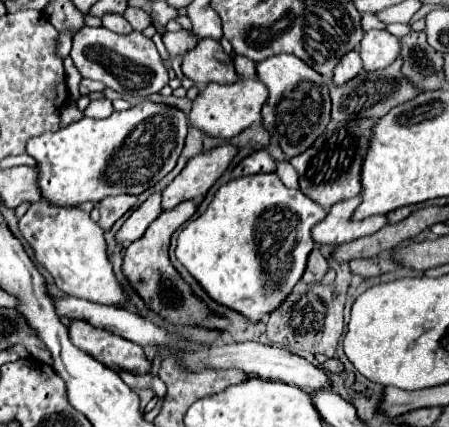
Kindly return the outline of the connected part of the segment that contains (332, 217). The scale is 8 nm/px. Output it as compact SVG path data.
M361 195L335 203L329 215L313 227L313 239L317 245L343 245L353 239L373 235L381 227L385 227L389 221L385 215L373 215L363 221L353 221L353 211L355 207L361 205Z

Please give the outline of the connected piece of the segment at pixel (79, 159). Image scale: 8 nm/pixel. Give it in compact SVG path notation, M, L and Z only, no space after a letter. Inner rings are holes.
M143 101L127 111L113 113L107 119L89 119L83 117L69 127L63 127L55 133L45 133L29 139L27 155L37 161L37 183L43 199L59 207L77 207L85 201L101 201L105 197L115 197L121 193L141 195L159 183L177 163L177 157L183 151L183 141L187 135L187 115L179 109Z

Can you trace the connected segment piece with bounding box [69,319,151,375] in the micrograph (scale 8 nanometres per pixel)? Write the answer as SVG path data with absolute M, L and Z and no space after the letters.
M75 319L69 325L69 339L75 347L81 347L81 351L93 355L105 367L123 369L137 375L149 373L151 369L151 361L143 347L125 341L111 331L97 329L81 319Z

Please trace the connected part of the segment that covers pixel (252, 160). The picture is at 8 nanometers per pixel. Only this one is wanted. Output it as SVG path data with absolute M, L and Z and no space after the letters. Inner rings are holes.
M263 149L257 151L253 155L249 155L247 159L243 159L237 167L235 167L235 177L245 177L245 175L257 175L257 173L275 173L275 161L273 157Z

